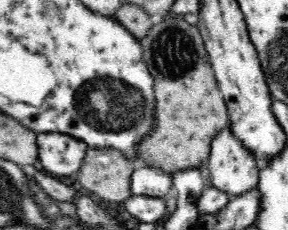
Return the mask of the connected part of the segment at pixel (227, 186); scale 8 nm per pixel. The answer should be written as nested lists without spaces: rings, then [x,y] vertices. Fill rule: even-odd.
[[[230,126],[221,130],[211,142],[210,155],[205,164],[209,169],[209,183],[231,196],[255,189],[259,184],[262,165],[251,151],[233,135]]]

